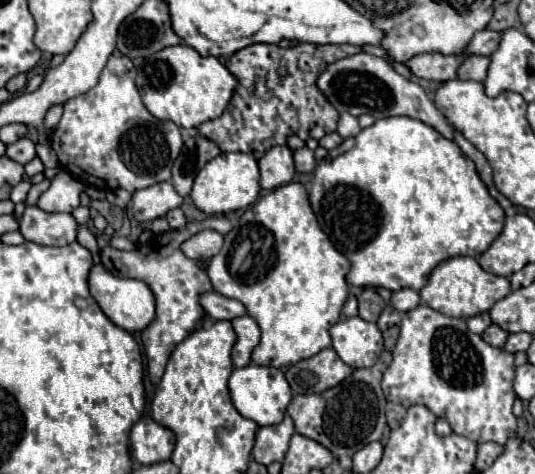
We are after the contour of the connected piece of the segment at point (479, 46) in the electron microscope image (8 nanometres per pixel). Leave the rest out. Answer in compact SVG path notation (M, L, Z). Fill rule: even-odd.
M483 29L483 31L473 35L469 45L465 47L465 55L485 55L485 57L489 57L495 51L497 45L499 45L499 33Z

